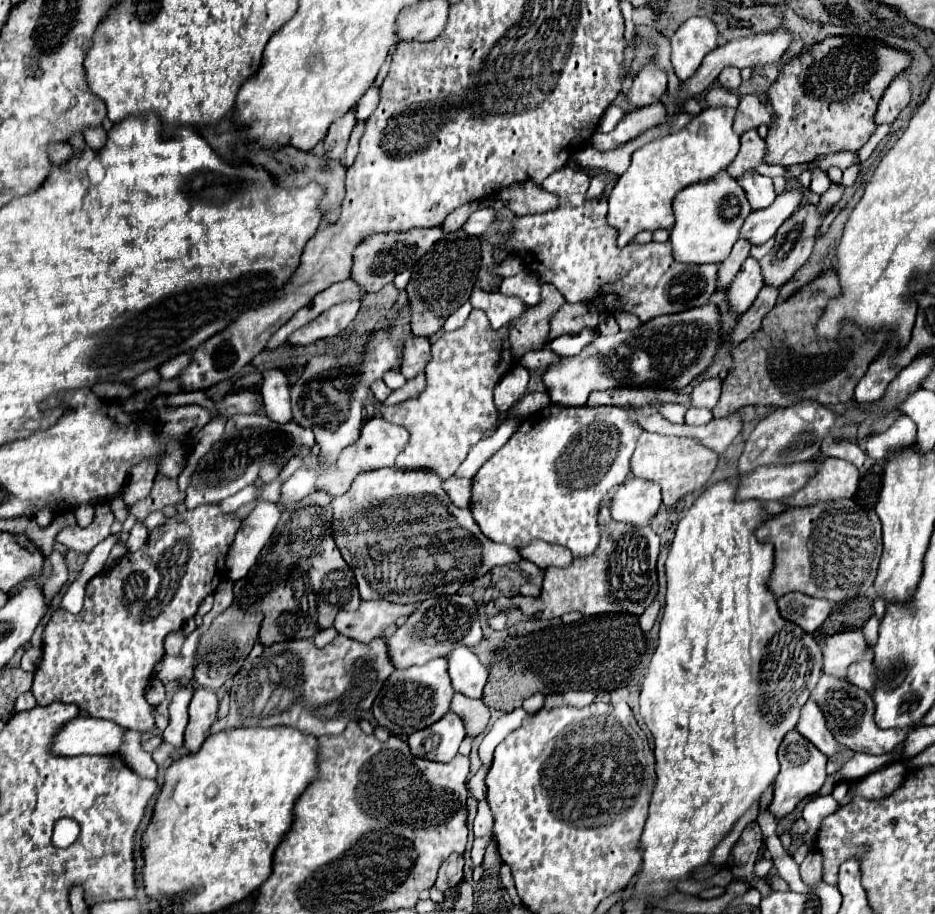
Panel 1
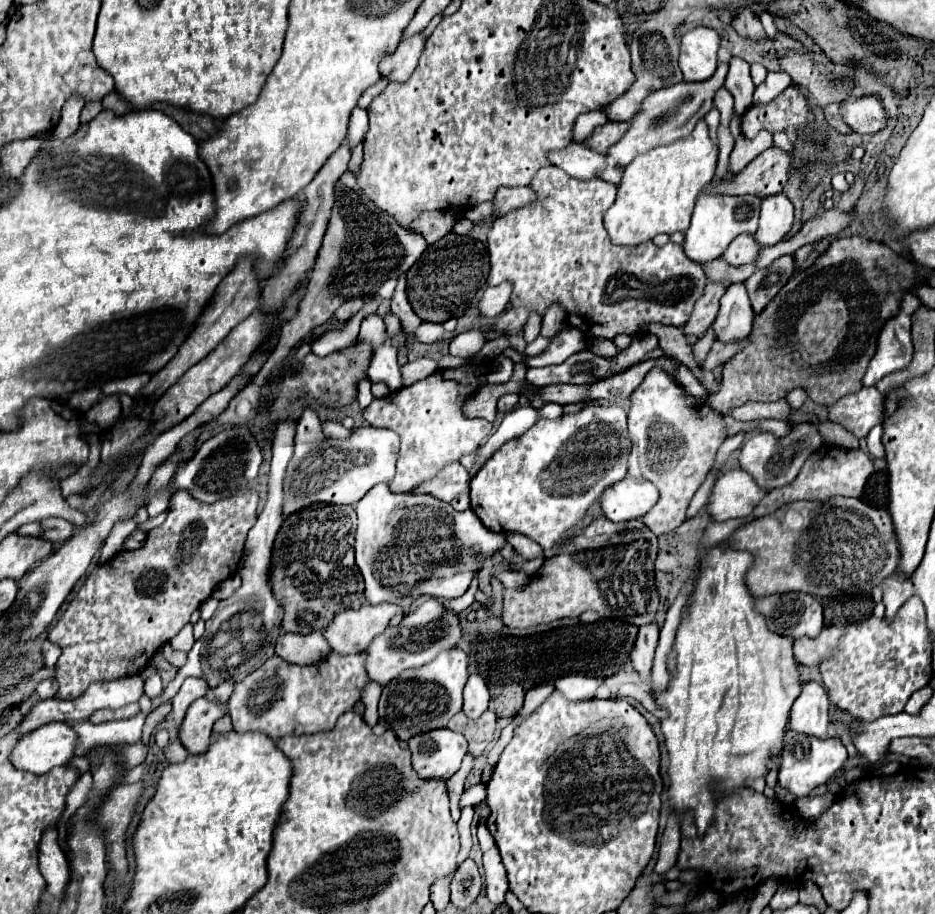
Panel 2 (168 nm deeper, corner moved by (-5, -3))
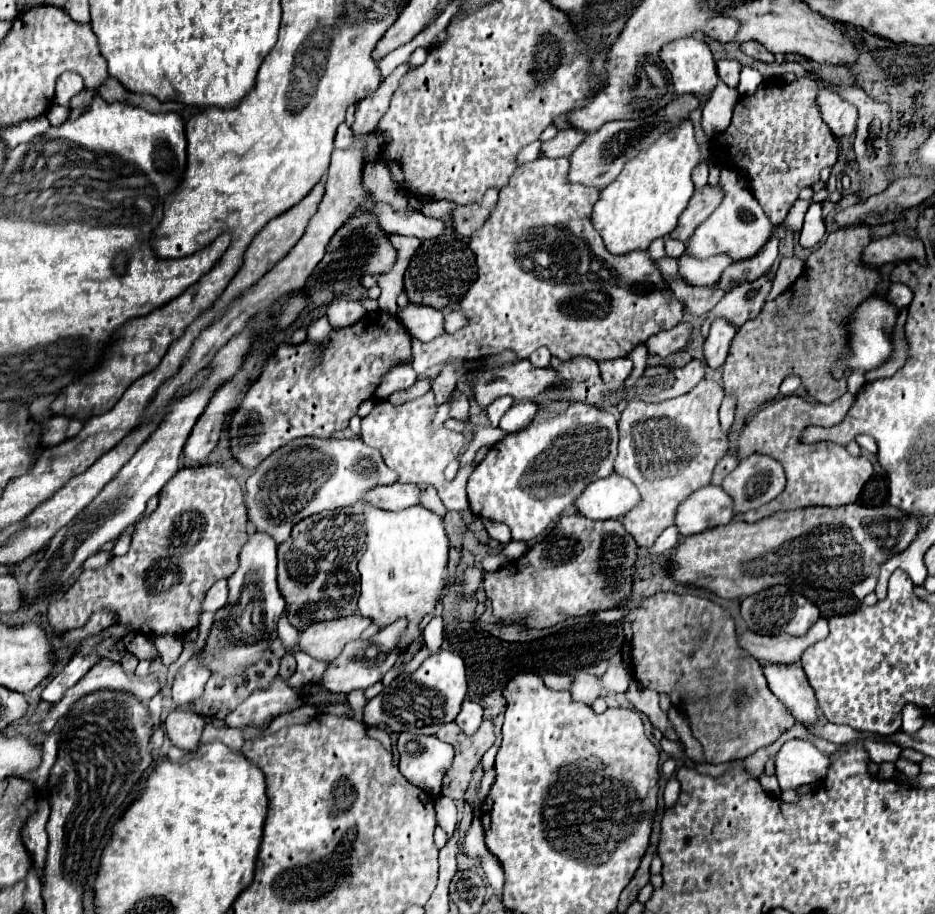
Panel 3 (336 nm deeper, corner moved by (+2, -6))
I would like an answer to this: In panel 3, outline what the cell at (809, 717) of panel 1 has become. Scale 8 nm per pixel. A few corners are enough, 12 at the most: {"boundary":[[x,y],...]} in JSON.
{"boundary":[[765,666],[769,690],[799,724],[817,720],[803,668]]}

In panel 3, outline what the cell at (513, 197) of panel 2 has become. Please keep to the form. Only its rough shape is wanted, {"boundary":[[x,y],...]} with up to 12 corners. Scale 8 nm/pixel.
{"boundary":[[489,188],[481,202],[455,206],[451,226],[469,236],[483,226],[499,190]]}

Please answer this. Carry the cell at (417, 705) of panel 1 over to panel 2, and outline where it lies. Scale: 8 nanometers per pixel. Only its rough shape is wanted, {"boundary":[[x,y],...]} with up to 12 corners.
{"boundary":[[460,647],[404,671],[380,695],[398,739],[446,727],[462,709]]}

